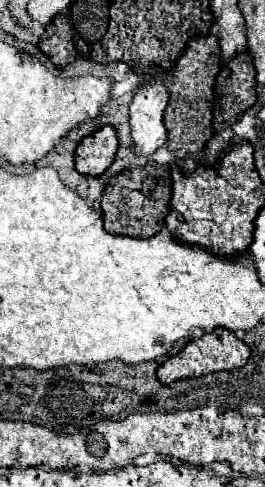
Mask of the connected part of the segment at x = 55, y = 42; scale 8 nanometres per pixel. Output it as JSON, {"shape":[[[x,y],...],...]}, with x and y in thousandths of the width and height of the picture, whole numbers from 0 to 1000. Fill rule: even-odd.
{"shape":[[[211,33],[151,78],[151,107],[174,111],[211,140],[249,140],[287,123],[287,99],[272,86],[272,53],[249,33]]]}

